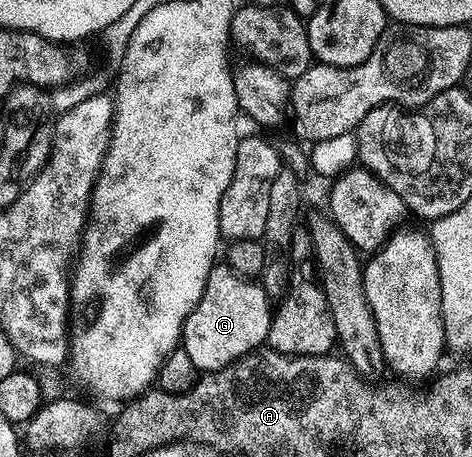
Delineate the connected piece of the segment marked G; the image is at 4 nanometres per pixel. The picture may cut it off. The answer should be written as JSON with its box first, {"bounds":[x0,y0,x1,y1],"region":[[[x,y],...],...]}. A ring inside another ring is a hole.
{"bounds":[182,262,274,373],"region":[[[224,262],[212,267],[202,298],[184,323],[182,346],[196,369],[201,373],[223,373],[238,358],[255,353],[255,348],[267,341],[270,330],[274,308],[271,303],[268,305],[268,300],[270,296],[264,291],[263,283],[240,276]]]}

